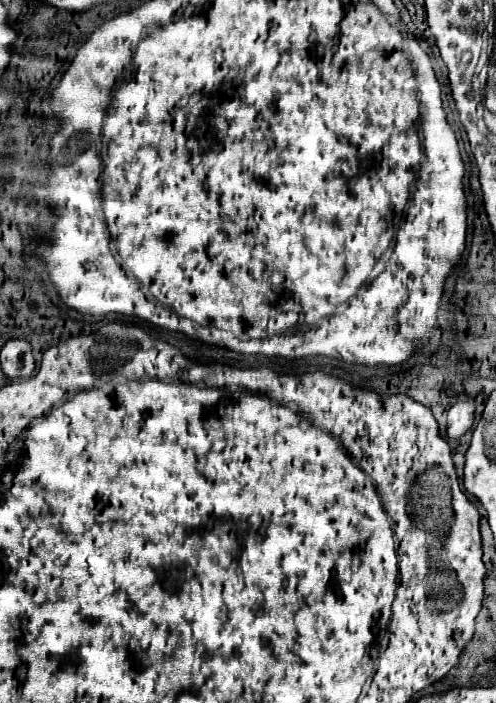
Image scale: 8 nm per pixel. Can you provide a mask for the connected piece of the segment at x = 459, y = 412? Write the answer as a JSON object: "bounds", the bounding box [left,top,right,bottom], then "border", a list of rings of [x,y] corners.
{"bounds":[447,400,475,438],"border":[[[465,400],[457,402],[447,412],[447,436],[449,438],[461,438],[471,426],[475,418],[475,402]]]}

